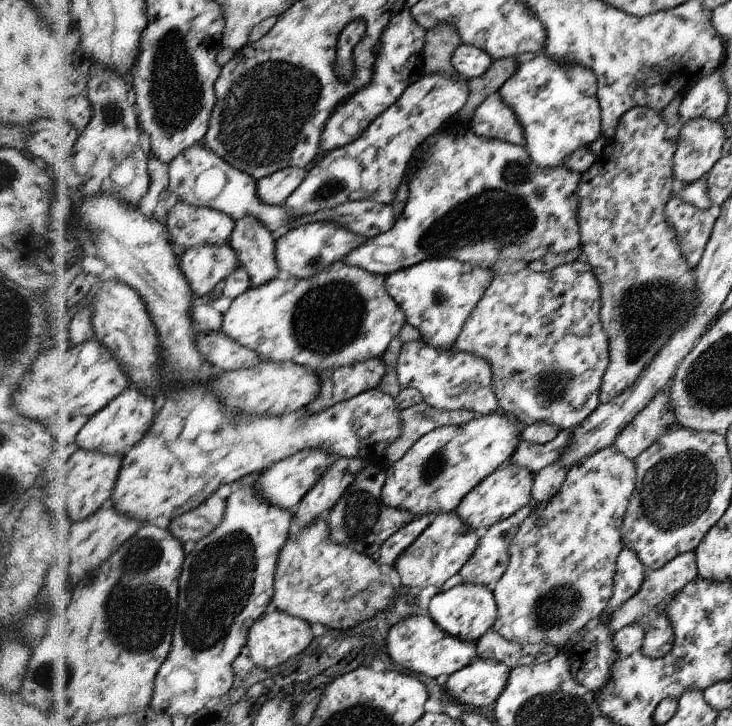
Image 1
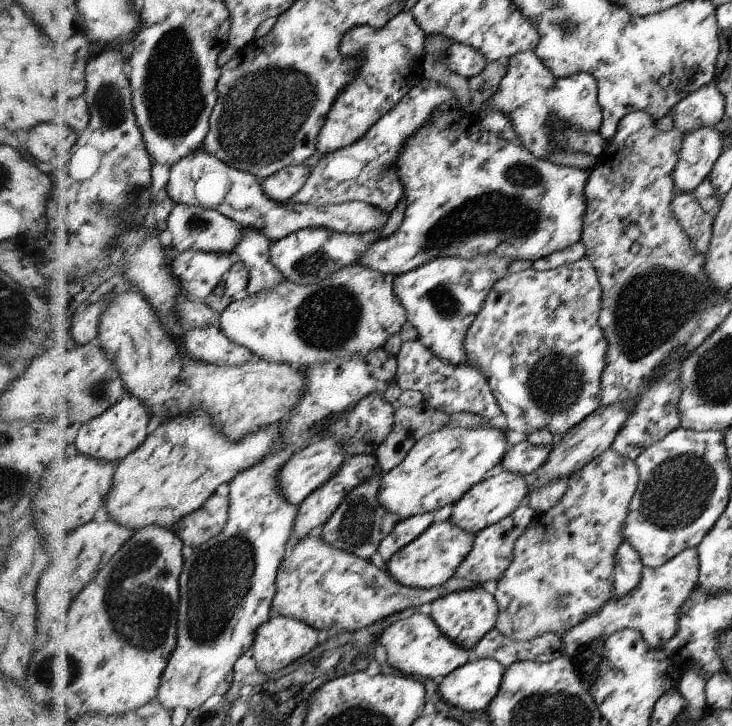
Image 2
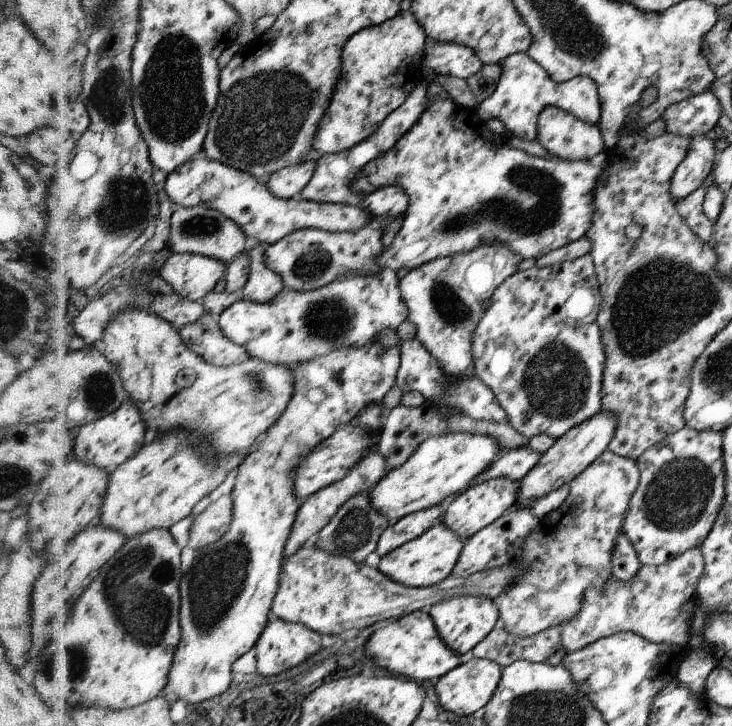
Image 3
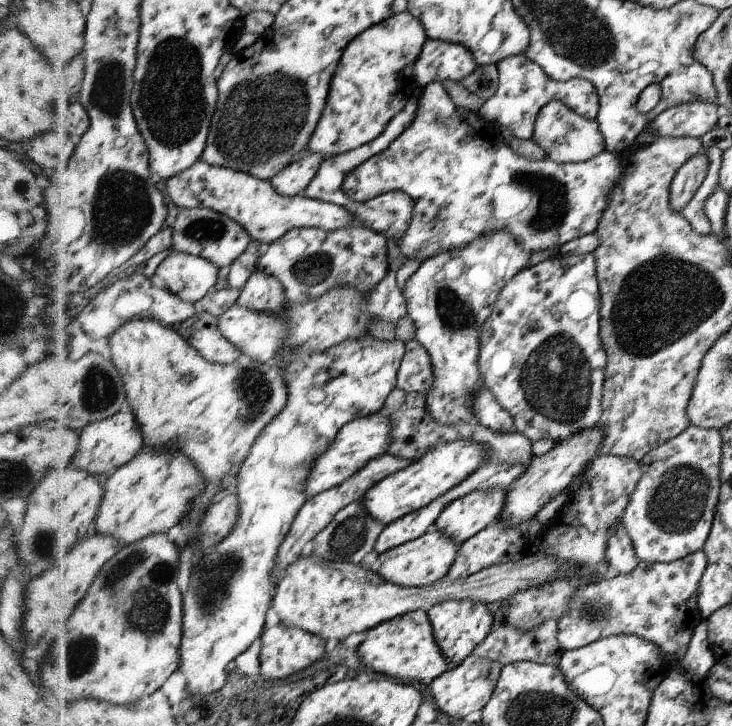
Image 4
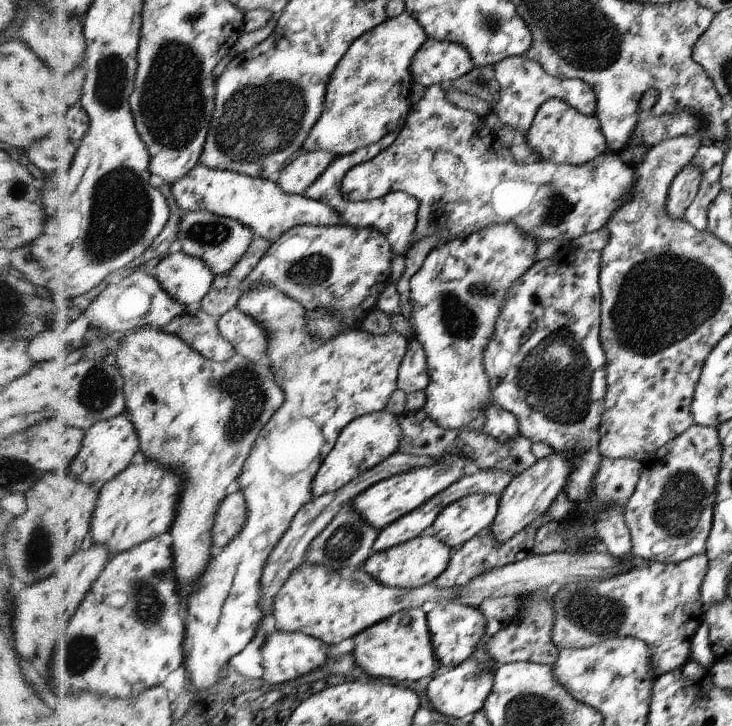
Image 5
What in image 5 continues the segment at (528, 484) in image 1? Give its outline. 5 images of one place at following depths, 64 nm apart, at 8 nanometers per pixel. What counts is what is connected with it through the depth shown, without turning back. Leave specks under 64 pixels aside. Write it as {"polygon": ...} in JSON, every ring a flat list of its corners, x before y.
{"polygon":[[472,494,454,502,438,517,429,534,453,550,488,530,499,512,502,499,494,494]]}

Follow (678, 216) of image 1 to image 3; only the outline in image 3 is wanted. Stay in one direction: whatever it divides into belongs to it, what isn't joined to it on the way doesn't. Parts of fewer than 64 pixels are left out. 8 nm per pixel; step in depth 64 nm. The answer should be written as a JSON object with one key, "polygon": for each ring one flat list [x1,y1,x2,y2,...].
{"polygon":[[710,173,699,189,676,205,680,216,703,243,710,242,713,233,713,222,705,215,703,209,707,188,712,184,714,184,713,174]]}

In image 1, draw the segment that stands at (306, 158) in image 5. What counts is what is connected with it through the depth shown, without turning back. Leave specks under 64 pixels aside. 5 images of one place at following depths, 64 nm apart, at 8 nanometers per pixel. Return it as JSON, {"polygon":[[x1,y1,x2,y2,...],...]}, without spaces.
{"polygon":[[286,167,259,180,259,193,263,201,273,205,286,205,292,194,303,185,307,171,304,167]]}

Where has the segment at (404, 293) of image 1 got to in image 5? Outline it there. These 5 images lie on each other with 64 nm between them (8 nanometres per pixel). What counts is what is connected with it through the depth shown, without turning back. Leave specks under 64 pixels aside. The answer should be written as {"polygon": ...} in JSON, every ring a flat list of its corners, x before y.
{"polygon":[[512,222,492,224,472,236,440,242,408,282,414,340,427,354,431,375,423,410,441,428,473,436,483,431,486,408,494,401,483,365,484,350,508,290,535,265,537,247,538,243,522,236]]}

